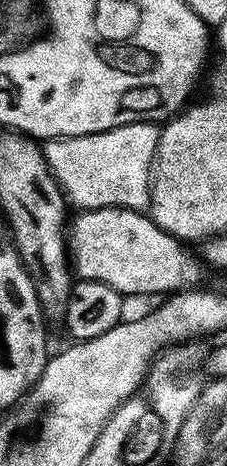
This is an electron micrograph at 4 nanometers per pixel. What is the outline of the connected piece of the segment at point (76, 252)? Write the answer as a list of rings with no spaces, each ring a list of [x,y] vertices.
[[[105,206],[102,210],[84,210],[68,226],[68,258],[79,279],[96,280],[116,288],[119,294],[173,294],[195,289],[201,285],[203,263],[188,254],[183,243],[160,229],[157,222],[136,210],[121,210],[118,206]]]

